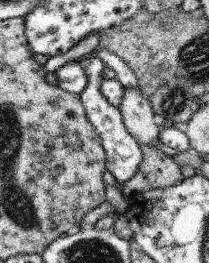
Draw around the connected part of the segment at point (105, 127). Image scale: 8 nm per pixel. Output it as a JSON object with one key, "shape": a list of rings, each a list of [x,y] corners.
{"shape":[[[87,55],[79,58],[77,61],[87,77],[87,85],[83,87],[83,91],[79,93],[79,99],[85,112],[85,117],[91,122],[97,135],[101,139],[101,147],[105,153],[105,167],[117,182],[124,182],[131,179],[137,173],[137,167],[141,163],[141,149],[139,144],[131,137],[125,126],[123,125],[120,111],[117,107],[109,105],[100,92],[100,82],[102,81],[99,73],[101,73],[105,64],[101,59],[93,55]]]}

